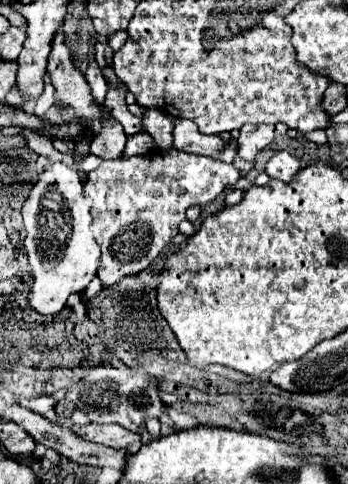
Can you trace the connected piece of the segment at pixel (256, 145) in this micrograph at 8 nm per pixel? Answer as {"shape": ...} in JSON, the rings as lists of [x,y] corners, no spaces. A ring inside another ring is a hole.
{"shape":[[[244,125],[236,139],[238,143],[236,155],[252,163],[256,155],[272,143],[272,139],[274,139],[274,125]]]}

